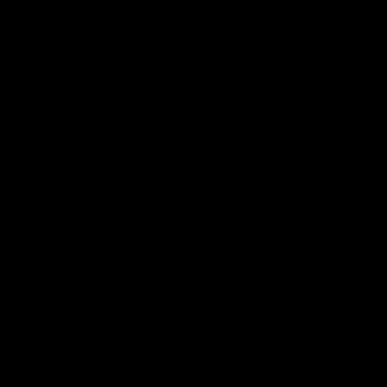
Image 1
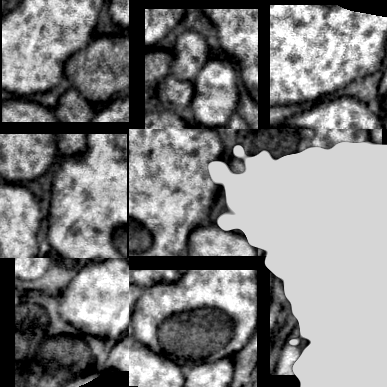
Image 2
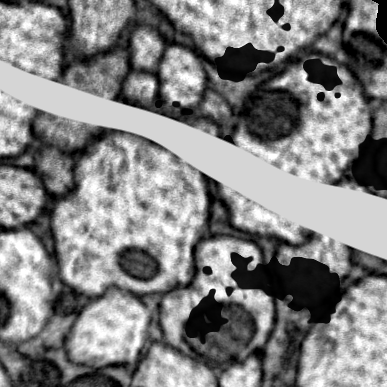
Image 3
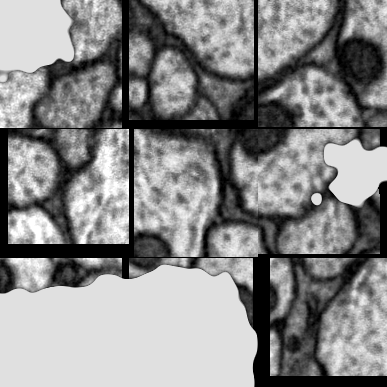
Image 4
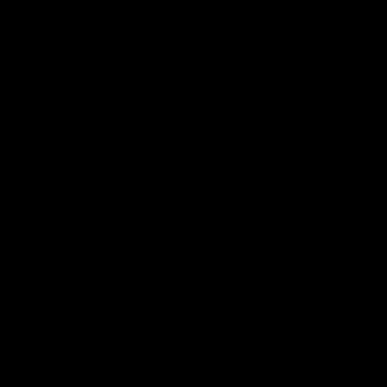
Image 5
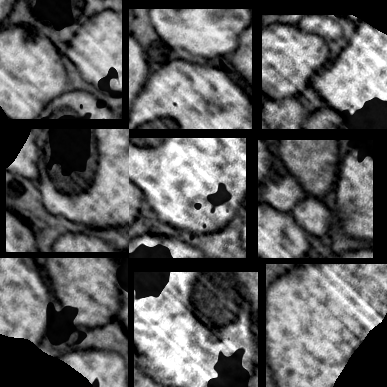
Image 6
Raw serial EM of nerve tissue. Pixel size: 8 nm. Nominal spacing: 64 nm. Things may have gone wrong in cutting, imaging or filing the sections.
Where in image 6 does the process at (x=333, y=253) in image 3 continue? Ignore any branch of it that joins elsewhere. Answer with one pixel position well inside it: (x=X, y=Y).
(x=84, y=279)

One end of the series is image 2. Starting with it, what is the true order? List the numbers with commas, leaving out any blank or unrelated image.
2, 3, 4, 6

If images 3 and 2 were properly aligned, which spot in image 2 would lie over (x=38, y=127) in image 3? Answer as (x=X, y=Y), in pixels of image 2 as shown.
(x=70, y=71)

